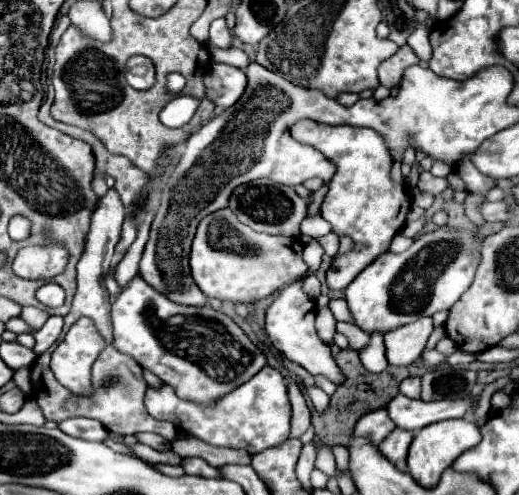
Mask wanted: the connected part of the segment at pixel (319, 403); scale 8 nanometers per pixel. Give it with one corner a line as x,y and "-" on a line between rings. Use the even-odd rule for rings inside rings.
307,387
307,393
309,393
311,401
313,401
313,407
315,407
319,413
325,413
325,411
327,411
325,407
329,407
329,397
327,397
319,387

